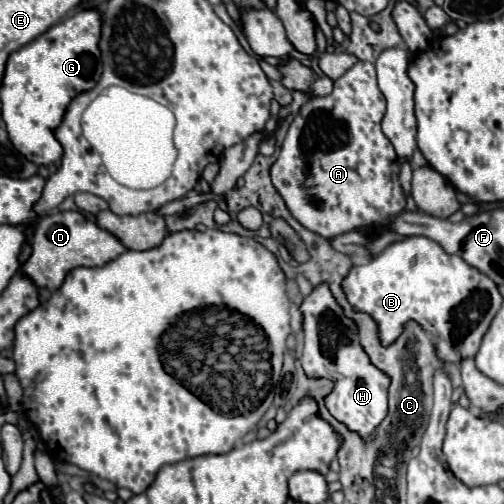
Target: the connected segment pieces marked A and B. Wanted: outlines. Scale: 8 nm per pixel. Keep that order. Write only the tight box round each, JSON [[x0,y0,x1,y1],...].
[[270,62,406,240],[342,236,502,364]]

